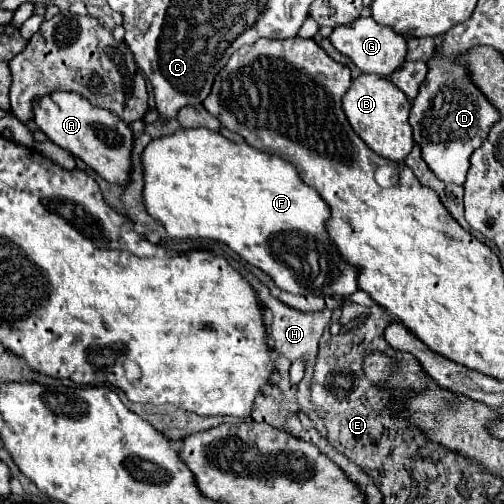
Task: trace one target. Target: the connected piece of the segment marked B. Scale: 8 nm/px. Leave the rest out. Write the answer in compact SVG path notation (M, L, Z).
M361 74L355 78L343 96L343 112L355 134L375 154L393 162L403 162L413 148L413 132L407 122L409 110L411 102L405 98L405 94L387 78L379 78L375 74Z

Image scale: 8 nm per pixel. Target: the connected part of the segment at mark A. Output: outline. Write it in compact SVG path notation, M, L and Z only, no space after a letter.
M53 92L35 100L33 122L53 144L71 152L75 158L81 158L107 182L127 184L131 168L129 156L133 148L133 132L123 120L119 120L119 116L111 114L105 108L89 104L85 98L73 92Z

